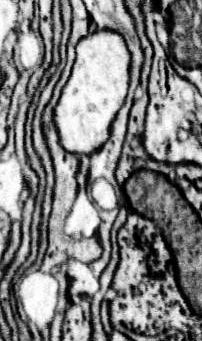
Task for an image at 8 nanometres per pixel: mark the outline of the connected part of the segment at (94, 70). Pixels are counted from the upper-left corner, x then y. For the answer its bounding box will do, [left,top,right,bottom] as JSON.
[54,29,130,153]

